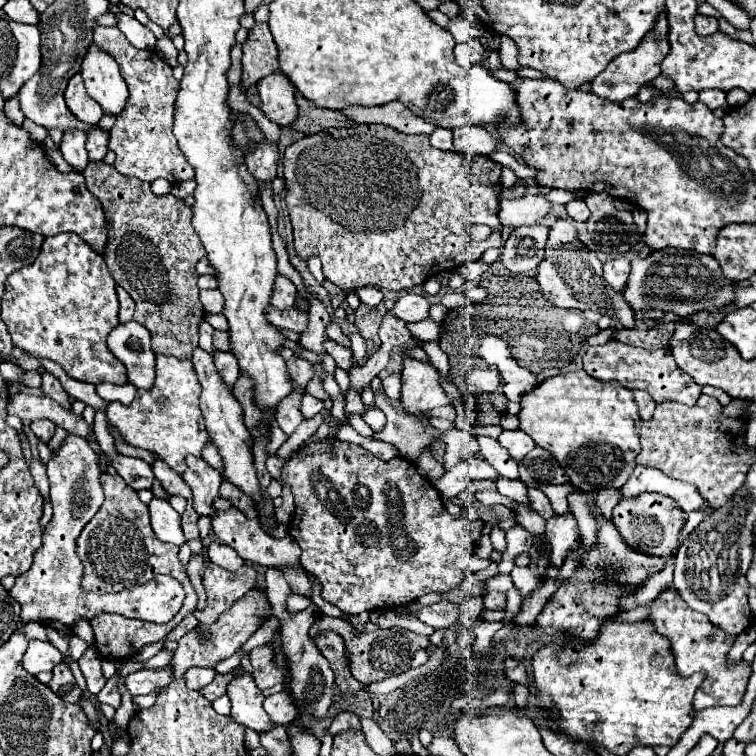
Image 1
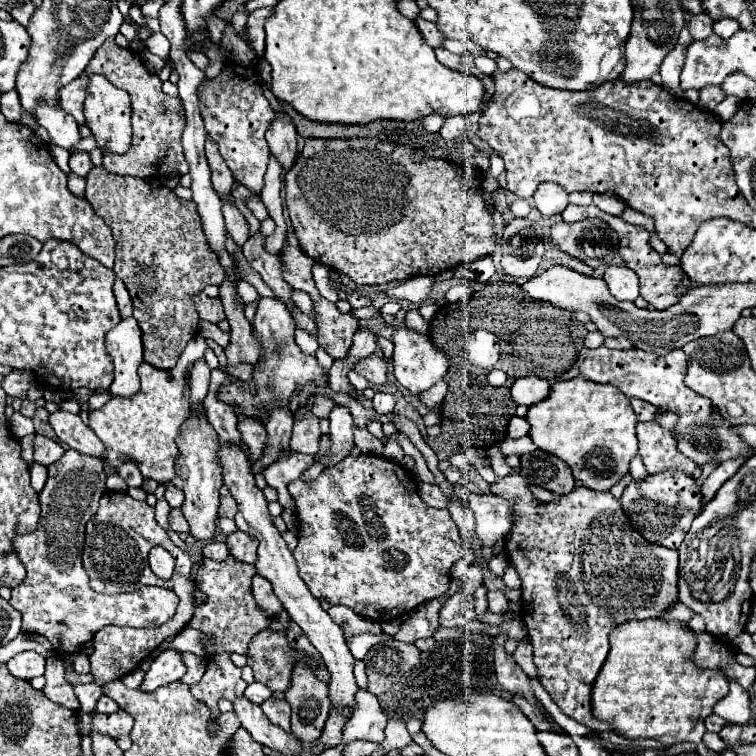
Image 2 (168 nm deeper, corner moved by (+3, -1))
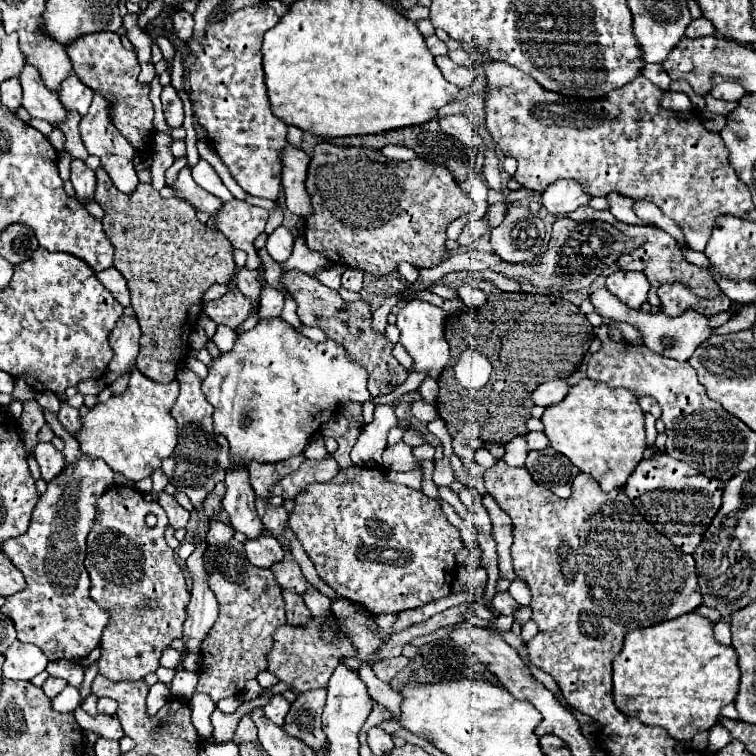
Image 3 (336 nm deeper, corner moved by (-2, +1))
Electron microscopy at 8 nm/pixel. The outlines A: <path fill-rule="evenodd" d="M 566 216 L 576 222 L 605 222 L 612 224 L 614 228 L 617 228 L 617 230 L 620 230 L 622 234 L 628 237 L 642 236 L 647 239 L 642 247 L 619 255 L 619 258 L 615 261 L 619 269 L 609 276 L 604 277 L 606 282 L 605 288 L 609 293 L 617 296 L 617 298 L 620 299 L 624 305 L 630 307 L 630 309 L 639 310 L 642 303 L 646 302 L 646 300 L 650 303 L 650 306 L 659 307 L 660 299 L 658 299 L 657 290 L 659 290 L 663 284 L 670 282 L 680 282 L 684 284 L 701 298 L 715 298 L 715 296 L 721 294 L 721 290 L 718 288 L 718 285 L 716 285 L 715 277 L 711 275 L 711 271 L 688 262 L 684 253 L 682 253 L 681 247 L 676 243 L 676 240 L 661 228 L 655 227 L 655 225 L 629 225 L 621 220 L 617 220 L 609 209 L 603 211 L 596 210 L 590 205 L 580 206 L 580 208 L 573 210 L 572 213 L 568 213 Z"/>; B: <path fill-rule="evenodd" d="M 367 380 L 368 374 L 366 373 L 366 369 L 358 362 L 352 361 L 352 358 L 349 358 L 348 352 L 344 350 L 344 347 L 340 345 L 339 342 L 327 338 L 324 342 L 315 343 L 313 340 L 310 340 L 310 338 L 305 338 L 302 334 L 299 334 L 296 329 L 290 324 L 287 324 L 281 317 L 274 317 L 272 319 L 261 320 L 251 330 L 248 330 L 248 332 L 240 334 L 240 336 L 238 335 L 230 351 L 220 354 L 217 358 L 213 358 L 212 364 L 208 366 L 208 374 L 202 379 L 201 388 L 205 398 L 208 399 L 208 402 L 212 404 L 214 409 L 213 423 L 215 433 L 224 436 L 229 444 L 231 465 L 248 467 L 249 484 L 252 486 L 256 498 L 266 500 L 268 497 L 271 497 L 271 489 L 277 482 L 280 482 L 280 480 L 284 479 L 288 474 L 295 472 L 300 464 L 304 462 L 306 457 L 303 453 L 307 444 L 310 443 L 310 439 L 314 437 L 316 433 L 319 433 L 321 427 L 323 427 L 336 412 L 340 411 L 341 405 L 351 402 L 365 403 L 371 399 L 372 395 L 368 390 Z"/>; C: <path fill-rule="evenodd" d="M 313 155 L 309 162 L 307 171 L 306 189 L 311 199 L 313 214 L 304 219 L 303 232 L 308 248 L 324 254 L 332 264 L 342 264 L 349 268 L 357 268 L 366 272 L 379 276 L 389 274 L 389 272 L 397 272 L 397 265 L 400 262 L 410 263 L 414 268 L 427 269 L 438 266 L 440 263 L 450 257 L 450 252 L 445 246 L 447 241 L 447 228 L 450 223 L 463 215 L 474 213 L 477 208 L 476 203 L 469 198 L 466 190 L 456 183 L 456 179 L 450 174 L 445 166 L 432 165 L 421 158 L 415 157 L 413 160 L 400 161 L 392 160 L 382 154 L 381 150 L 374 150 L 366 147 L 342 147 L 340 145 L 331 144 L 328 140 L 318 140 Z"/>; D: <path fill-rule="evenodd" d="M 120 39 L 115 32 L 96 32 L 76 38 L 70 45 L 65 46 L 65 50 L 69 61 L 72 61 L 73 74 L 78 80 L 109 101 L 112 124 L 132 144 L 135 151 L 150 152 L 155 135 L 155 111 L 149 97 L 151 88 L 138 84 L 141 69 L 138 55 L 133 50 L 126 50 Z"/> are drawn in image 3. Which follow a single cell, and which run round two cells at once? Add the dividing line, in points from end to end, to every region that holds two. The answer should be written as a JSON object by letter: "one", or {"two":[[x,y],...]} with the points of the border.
{"A":{"two":[[619,269],[624,271],[636,270],[644,275],[648,282],[647,299]]},"B":{"two":[[302,454],[296,454],[273,463],[253,460],[246,466]]},"C":"one","D":"one"}

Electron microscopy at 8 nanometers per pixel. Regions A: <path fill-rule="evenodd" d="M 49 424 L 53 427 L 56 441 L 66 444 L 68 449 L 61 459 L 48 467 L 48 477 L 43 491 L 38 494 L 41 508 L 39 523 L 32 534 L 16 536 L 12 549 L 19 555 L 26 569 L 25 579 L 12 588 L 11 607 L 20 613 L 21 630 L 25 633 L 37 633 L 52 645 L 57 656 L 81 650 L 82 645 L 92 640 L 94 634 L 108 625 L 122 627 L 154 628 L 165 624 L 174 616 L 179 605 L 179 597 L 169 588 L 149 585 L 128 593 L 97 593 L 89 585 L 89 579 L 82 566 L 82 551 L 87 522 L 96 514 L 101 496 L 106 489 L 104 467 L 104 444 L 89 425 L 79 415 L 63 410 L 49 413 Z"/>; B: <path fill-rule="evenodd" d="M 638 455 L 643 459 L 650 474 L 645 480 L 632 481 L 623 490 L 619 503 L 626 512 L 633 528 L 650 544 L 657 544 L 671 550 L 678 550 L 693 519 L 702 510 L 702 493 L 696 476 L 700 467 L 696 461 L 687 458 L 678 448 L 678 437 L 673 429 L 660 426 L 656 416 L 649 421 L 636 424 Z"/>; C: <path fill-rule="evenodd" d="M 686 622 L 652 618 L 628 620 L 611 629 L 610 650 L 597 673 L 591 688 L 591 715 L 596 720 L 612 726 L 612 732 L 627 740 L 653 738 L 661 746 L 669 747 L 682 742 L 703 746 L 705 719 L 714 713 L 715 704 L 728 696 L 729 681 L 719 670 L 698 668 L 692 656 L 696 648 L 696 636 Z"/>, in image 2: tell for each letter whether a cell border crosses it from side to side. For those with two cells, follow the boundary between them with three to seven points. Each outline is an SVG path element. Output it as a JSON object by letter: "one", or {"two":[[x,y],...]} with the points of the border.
{"A":{"two":[[68,449],[76,449],[80,453],[95,456],[103,461]]},"B":{"two":[[650,475],[665,468],[677,468],[695,477]]},"C":"one"}

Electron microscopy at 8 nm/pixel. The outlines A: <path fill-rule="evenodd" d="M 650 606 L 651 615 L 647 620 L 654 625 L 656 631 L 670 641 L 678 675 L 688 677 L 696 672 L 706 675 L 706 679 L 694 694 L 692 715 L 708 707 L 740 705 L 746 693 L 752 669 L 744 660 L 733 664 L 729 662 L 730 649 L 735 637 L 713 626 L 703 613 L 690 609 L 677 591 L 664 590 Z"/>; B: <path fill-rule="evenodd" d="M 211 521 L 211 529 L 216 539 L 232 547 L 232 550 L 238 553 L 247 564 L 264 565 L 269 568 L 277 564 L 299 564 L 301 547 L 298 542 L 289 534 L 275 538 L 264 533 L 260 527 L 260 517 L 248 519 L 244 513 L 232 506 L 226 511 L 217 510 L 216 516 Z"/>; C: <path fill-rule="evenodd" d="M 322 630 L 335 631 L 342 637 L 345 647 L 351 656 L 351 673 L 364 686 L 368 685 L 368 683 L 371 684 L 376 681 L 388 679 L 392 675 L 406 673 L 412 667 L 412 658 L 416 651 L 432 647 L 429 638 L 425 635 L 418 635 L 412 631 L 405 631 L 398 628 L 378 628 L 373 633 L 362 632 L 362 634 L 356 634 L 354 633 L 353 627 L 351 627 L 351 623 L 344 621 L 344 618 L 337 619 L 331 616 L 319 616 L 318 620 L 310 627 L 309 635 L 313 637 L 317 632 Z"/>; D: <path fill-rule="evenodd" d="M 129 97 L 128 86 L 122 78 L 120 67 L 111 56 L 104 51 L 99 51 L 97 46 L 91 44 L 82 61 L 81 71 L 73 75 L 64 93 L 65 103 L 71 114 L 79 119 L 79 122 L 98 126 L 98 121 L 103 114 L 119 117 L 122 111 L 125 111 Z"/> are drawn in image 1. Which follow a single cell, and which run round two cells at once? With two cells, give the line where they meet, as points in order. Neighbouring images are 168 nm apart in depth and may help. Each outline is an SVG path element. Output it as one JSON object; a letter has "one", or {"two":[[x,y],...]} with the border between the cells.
{"A":"one","B":"one","C":"one","D":{"two":[[79,73],[85,91],[97,102],[103,113]]}}

